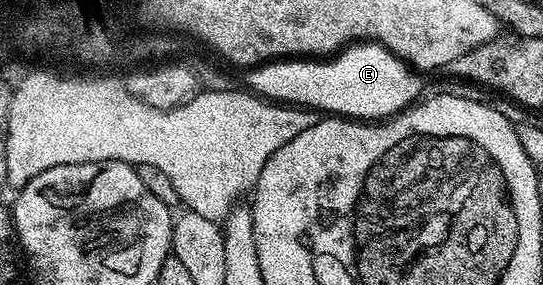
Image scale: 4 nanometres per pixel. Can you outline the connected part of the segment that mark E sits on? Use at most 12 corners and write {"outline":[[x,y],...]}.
{"outline":[[375,42],[251,67],[259,97],[382,120],[423,78]]}

